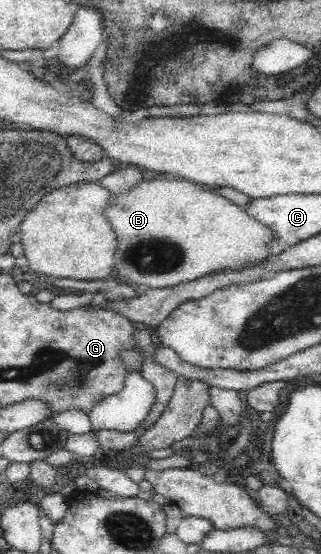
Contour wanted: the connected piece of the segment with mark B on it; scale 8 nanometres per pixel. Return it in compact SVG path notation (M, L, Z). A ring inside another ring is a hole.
M168 177L143 181L128 193L113 195L104 213L118 238L114 254L117 275L123 281L133 282L144 288L171 287L219 270L250 268L277 252L275 247L278 242L273 238L274 230L251 217L243 207L217 193L209 192L205 186L184 179Z

